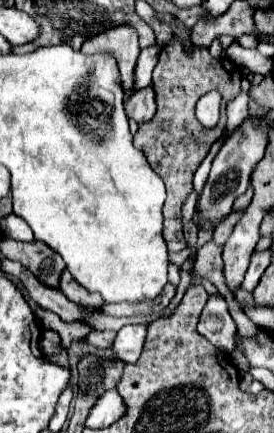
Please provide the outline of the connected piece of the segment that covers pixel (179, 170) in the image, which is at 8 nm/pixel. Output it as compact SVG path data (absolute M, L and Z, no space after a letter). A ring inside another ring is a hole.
M177 35L161 49L159 63L153 71L153 83L155 83L155 95L157 95L157 113L151 121L139 125L139 131L135 133L135 147L141 149L151 165L151 169L163 179L167 187L167 199L163 205L163 237L167 241L169 251L183 251L185 249L185 239L183 239L183 229L181 229L181 205L187 199L191 187L193 187L193 175L189 171L195 171L199 163L205 159L209 153L209 147L223 135L223 125L225 125L225 103L231 101L233 97L239 95L241 85L239 85L239 67L233 61L227 61L225 57L215 59L211 57L209 49L205 47L191 47L187 53L183 49L183 43ZM207 91L219 91L223 97L221 103L221 119L215 127L203 127L199 119L195 117L195 103L199 101L201 95Z

